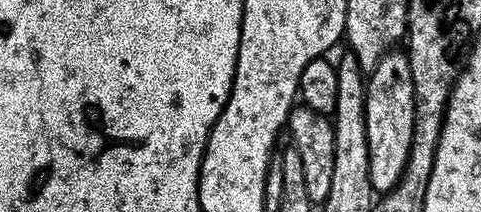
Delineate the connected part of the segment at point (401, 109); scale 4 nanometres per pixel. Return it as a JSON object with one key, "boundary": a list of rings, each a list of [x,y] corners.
{"boundary":[[[390,51],[368,74],[365,86],[365,122],[367,123],[367,147],[371,159],[371,183],[378,194],[392,191],[405,170],[407,155],[411,151],[413,120],[415,119],[415,87],[411,79],[411,63],[408,52]]]}

